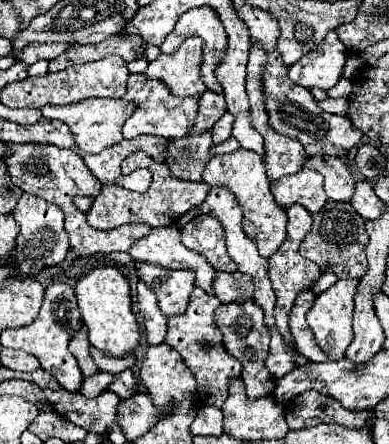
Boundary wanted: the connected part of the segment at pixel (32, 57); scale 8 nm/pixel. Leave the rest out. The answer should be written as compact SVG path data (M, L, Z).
M34 43L34 45L26 47L26 51L22 51L20 61L26 63L26 65L34 65L42 59L54 59L54 57L66 53L70 47L72 47L72 43L56 43L56 45L38 45L38 43Z

